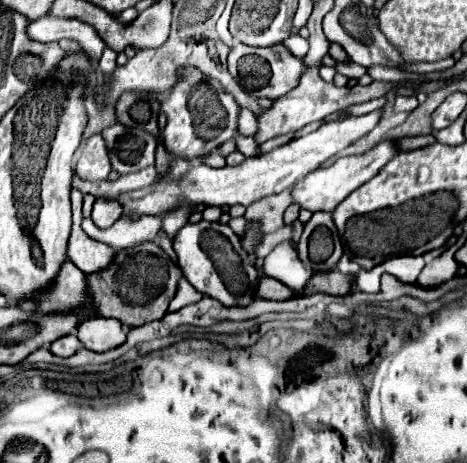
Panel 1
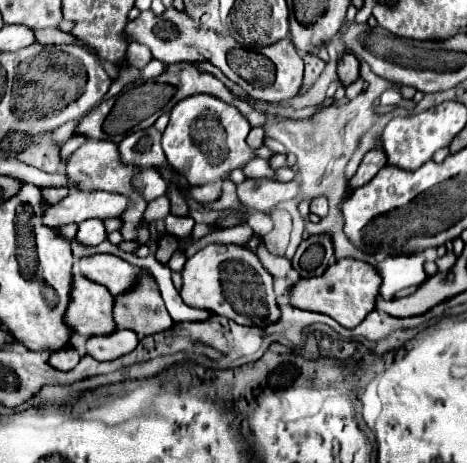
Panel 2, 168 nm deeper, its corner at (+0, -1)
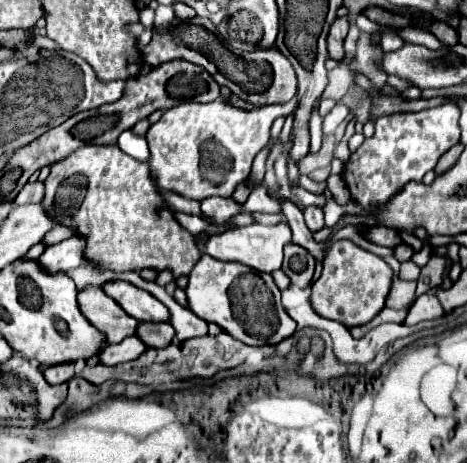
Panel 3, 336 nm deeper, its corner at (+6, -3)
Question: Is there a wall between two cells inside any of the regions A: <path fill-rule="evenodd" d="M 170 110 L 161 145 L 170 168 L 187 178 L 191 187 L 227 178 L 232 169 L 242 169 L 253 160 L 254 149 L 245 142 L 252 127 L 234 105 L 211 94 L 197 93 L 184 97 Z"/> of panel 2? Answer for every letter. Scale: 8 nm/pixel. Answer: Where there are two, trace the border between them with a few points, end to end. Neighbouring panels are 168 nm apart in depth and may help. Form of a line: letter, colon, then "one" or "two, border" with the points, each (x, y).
A: one

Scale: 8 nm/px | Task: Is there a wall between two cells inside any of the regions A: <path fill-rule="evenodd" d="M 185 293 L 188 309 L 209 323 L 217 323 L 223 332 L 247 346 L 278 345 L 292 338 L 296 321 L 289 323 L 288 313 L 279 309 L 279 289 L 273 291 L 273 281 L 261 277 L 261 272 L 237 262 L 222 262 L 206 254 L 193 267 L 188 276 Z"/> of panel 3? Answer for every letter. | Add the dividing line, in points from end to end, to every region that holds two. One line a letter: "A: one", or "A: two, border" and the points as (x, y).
A: one

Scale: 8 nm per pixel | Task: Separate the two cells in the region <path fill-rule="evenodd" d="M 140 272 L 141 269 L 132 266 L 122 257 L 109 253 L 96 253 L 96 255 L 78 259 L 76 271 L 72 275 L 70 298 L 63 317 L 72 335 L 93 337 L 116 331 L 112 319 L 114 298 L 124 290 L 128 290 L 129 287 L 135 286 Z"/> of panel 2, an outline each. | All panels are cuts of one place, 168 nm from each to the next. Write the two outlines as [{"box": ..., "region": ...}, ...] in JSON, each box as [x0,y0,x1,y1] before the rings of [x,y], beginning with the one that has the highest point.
[{"box":[76,253,141,295],"region":[[[96,253],[78,259],[76,271],[90,281],[104,285],[111,295],[120,295],[137,283],[141,269],[132,266],[122,257],[109,253]]]},{"box":[63,271,116,337],"region":[[[75,271],[63,321],[72,335],[93,337],[116,331],[112,310],[114,295],[104,285],[94,283]]]}]

